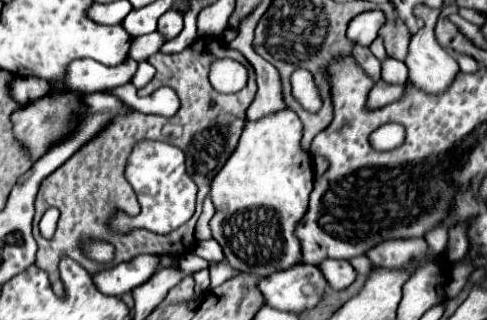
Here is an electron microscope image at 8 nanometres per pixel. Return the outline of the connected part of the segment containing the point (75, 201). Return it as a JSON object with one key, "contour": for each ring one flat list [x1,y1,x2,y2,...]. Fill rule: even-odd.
{"contour":[[200,38,179,53,163,54,158,52,149,57,148,62,156,68,156,76,152,78,152,84,158,84,158,86,150,86,150,82,148,82,144,88,138,90,138,96,148,96,162,86,170,86,180,98,180,104,182,104,180,112,172,118,158,118,158,116,134,118,134,114,120,116,98,138,94,138,80,152,76,152,74,158,70,158,54,174,50,174,42,182,40,192,36,196,34,238,38,242,38,252,36,252,34,264,40,270,48,272,48,278,50,278,50,284,52,284,52,290,56,292,56,296,64,296,64,286,58,276,60,256,66,254,72,260,80,262,82,254,78,254,78,250,74,250,74,246,78,246,78,242,82,242,82,238,88,238,90,234,94,234,94,238,106,238,108,242,114,242,116,260,112,264,126,262,138,254,158,254,158,256,166,254,166,256,182,258,188,250,192,250,194,242,196,242,194,226,202,212,202,202,210,192,210,184,212,184,214,176,220,172,220,168,228,162,230,154,236,150,238,138,246,124,246,110,250,108,250,104,256,96,256,74,254,74,254,68,250,68,248,60,240,52,228,48,218,38,208,38,208,40],[218,56,228,56,228,58,234,58,234,60,240,60,246,64,248,74,250,74,246,88,242,88,236,94,212,92,212,84,208,80,208,70,210,70,210,64,214,62,214,58,218,58],[140,140,160,140,160,142,168,142,172,146,182,148,186,154,188,174,192,178,196,178,198,204,196,204,194,216,186,222,186,226,180,226,178,230,174,230,166,236,148,232,144,228,136,228,126,234,118,234,110,228,110,220,116,216,116,212,124,212,128,216,136,216,140,212,140,204,134,194,134,188,130,186,130,182,124,176,130,152],[52,206,56,206,60,210,60,220,58,220,58,228,56,228,54,236,50,240,46,240,40,234,38,222,40,222,42,214]]}

